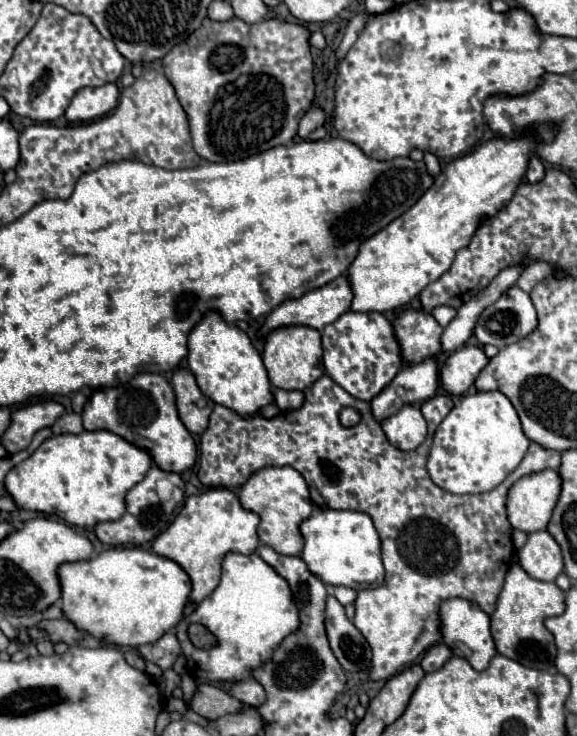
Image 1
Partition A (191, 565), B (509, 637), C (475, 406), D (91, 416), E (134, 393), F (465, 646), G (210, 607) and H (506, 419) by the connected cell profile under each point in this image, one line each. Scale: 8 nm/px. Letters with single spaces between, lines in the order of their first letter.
A
B
C H
D E
F
G

